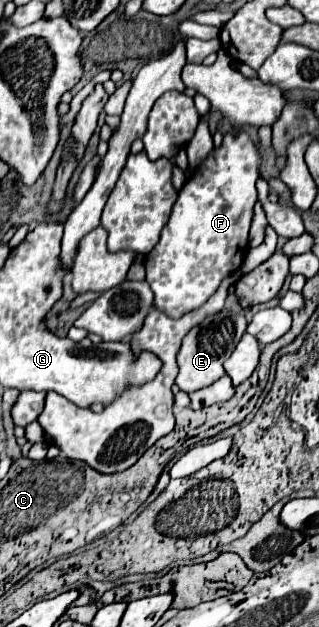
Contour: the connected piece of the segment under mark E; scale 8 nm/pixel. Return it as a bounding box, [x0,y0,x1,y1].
[176,307,246,393]

